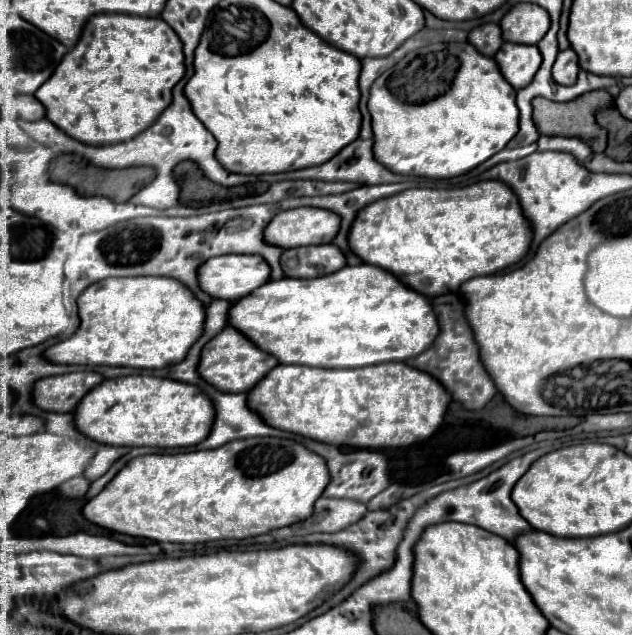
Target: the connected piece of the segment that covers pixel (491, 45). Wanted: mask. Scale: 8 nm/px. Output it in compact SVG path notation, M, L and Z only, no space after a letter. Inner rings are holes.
M496 23L480 25L480 27L476 27L476 29L470 31L468 43L474 45L482 55L494 57L494 53L502 45L502 31L500 31L500 27Z

